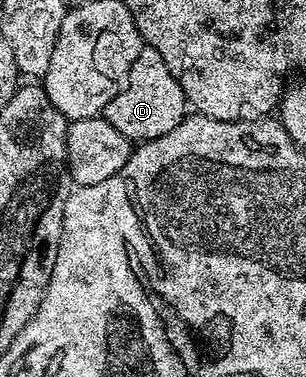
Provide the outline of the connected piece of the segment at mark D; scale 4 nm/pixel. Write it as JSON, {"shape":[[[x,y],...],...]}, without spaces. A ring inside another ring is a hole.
{"shape":[[[144,45],[140,56],[133,61],[127,87],[121,89],[121,93],[105,105],[101,115],[126,139],[146,141],[165,137],[173,129],[177,129],[188,111],[187,94],[181,89],[177,77],[169,73],[169,65],[165,65],[165,60],[161,53],[157,53],[157,49]]]}

